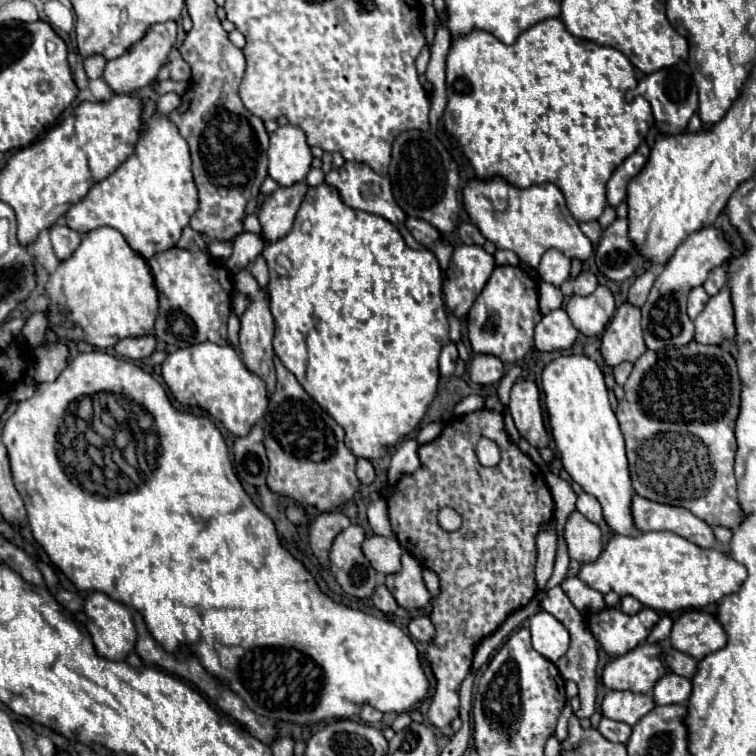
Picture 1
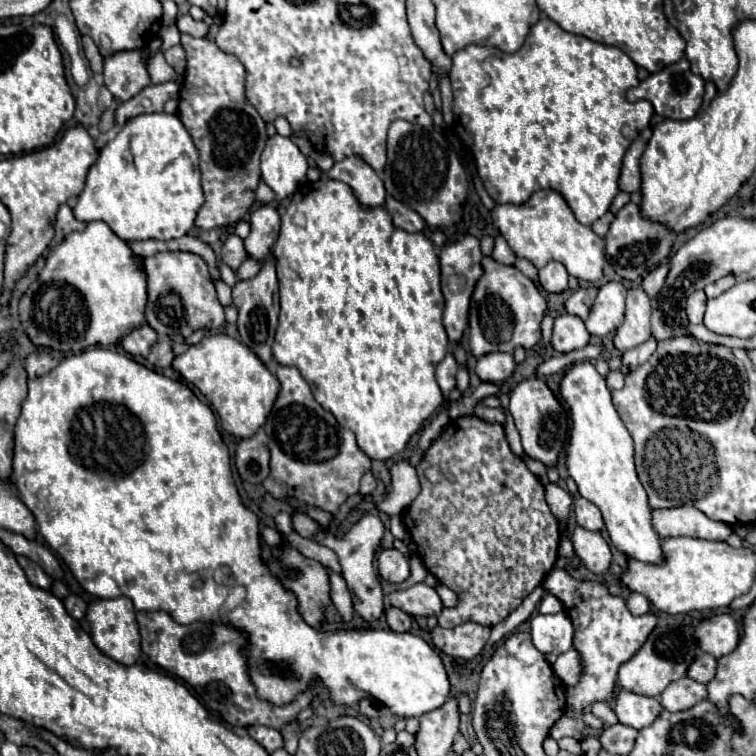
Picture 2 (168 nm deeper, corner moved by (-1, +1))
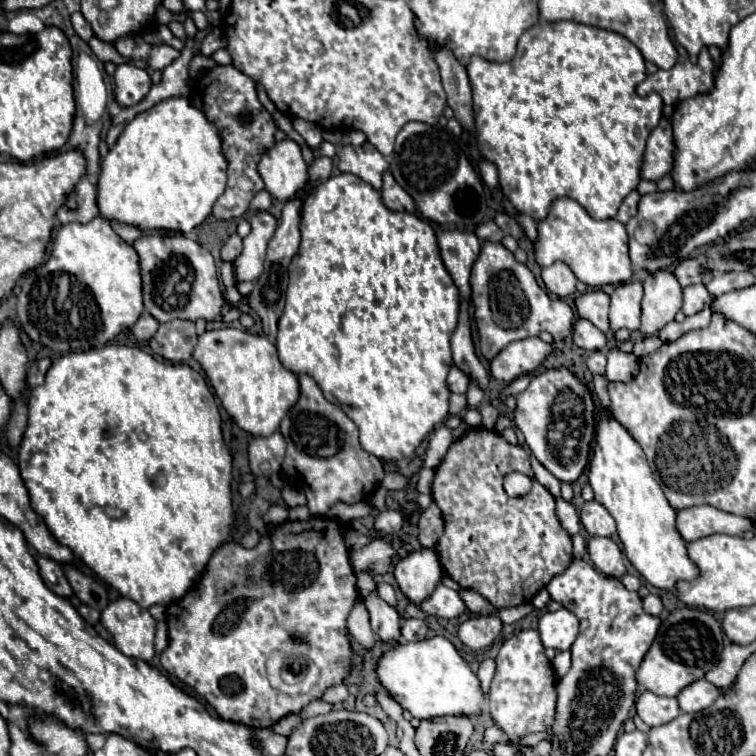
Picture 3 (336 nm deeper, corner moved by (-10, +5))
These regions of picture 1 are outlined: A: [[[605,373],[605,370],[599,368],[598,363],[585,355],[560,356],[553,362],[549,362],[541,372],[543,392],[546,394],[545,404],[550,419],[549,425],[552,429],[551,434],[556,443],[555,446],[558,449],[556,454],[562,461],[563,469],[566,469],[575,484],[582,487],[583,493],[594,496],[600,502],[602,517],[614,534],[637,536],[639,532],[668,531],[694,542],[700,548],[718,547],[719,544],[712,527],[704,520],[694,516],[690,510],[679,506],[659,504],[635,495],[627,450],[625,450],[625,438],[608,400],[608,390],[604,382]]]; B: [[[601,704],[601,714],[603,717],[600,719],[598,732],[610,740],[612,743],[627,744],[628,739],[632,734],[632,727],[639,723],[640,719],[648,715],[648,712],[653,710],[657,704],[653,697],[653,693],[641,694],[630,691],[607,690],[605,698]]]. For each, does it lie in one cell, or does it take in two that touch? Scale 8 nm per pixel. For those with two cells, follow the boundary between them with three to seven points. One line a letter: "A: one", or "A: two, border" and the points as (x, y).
A: two, border (635, 495), (631, 502), (631, 516), (634, 526), (639, 531)
B: two, border (603, 717), (623, 721), (631, 727)

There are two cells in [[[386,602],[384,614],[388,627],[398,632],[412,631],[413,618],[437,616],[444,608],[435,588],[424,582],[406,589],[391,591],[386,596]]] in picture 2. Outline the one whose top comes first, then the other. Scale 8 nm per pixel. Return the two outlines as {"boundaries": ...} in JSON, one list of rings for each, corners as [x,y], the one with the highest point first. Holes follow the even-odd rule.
{"boundaries":[[[[424,582],[406,589],[391,591],[386,596],[386,602],[388,605],[393,605],[408,615],[412,615],[412,618],[437,616],[444,608],[435,588],[433,589]]],[[[388,604],[385,606],[384,614],[387,619],[387,624],[389,624],[388,627],[392,629],[392,631],[412,631],[413,628],[411,628],[411,625],[414,627],[412,615],[408,615],[405,611],[401,611],[401,609]]]]}

